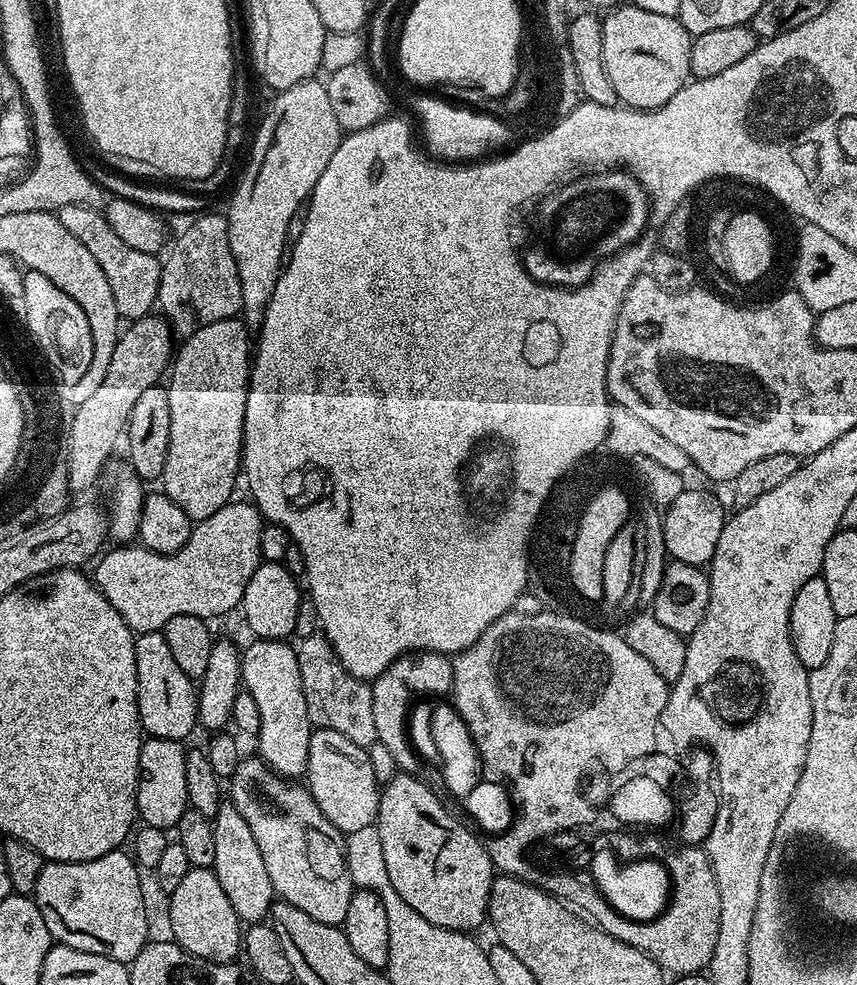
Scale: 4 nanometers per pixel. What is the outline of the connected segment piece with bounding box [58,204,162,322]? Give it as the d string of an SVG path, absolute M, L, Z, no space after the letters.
M85 204L62 206L58 218L90 254L94 254L94 262L102 266L102 274L106 274L106 282L110 282L110 291L114 294L114 306L118 306L118 314L128 322L141 320L149 315L158 304L158 286L160 285L159 255L142 254L142 250L134 250L134 246L126 246L118 234L104 217L103 211L87 208Z

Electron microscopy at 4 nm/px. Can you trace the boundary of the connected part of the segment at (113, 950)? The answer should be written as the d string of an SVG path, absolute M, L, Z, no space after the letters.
M117 850L102 854L102 858L94 858L90 862L45 862L42 874L38 874L34 899L53 941L70 946L74 950L82 950L86 954L102 954L120 964L128 964L144 949L144 945L149 943L145 907L139 886L139 867L127 851Z

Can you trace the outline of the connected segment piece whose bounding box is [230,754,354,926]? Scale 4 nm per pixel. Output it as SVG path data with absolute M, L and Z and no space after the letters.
M252 754L249 760L248 757L241 759L236 773L230 778L230 784L230 803L236 807L238 814L242 814L242 818L246 818L246 822L250 822L254 842L258 842L258 850L262 854L262 862L266 862L266 874L270 874L273 893L290 906L298 906L298 910L310 914L314 922L343 925L354 891L344 853L345 833L337 830L326 818L326 814L318 810L318 802L314 802L303 783L279 776L259 755Z

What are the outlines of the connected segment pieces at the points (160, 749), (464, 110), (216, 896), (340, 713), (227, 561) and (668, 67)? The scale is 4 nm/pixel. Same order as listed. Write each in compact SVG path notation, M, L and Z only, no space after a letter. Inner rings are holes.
M153 736L140 746L140 781L136 787L136 810L144 824L165 830L175 829L184 812L189 811L186 794L185 745L178 740Z
M436 94L418 97L413 102L412 108L416 111L417 118L420 119L420 132L424 135L429 150L436 155L433 157L444 162L463 160L472 162L477 158L487 157L497 150L503 149L505 147L503 144L512 136L511 130L498 117L491 116L488 112L471 112L468 109L470 107L449 102ZM495 148L500 149L495 150ZM463 156L465 157L463 158Z
M191 867L169 900L173 938L180 947L214 963L232 962L241 955L242 922L238 914L234 914L234 906L230 906L230 898L226 898L211 868Z
M317 630L309 636L299 637L295 650L298 670L302 674L302 690L306 694L306 710L313 725L338 730L338 734L346 734L350 742L358 742L358 746L363 748L368 749L377 743L371 683L354 678L346 671L323 631Z
M231 500L217 513L197 521L186 546L174 554L158 554L143 546L105 551L95 561L94 583L136 634L161 631L178 614L212 620L243 603L246 585L263 559L263 525L255 504Z
M630 2L625 3L625 8L613 7L602 20L602 58L606 74L610 74L610 82L616 91L617 101L621 105L641 110L661 108L670 102L670 98L674 98L674 94L678 94L678 90L689 83L691 45L692 36L675 16L650 14L650 10L642 10Z

